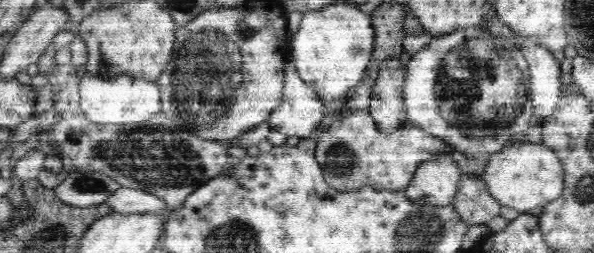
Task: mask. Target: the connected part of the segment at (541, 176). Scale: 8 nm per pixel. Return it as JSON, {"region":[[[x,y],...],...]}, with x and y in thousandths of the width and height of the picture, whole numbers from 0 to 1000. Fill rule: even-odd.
{"region":[[[877,557],[860,561],[838,605],[827,609],[813,704],[822,723],[827,767],[847,814],[875,838],[904,810],[916,814],[943,783],[953,739],[955,672],[946,625],[928,577]]]}

